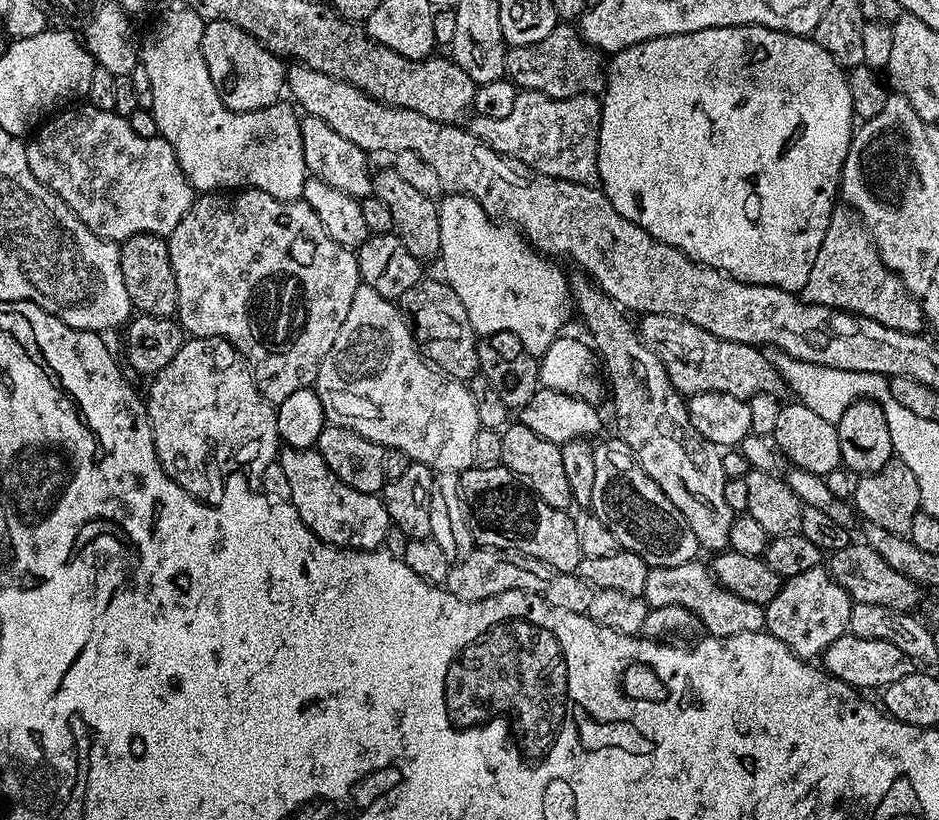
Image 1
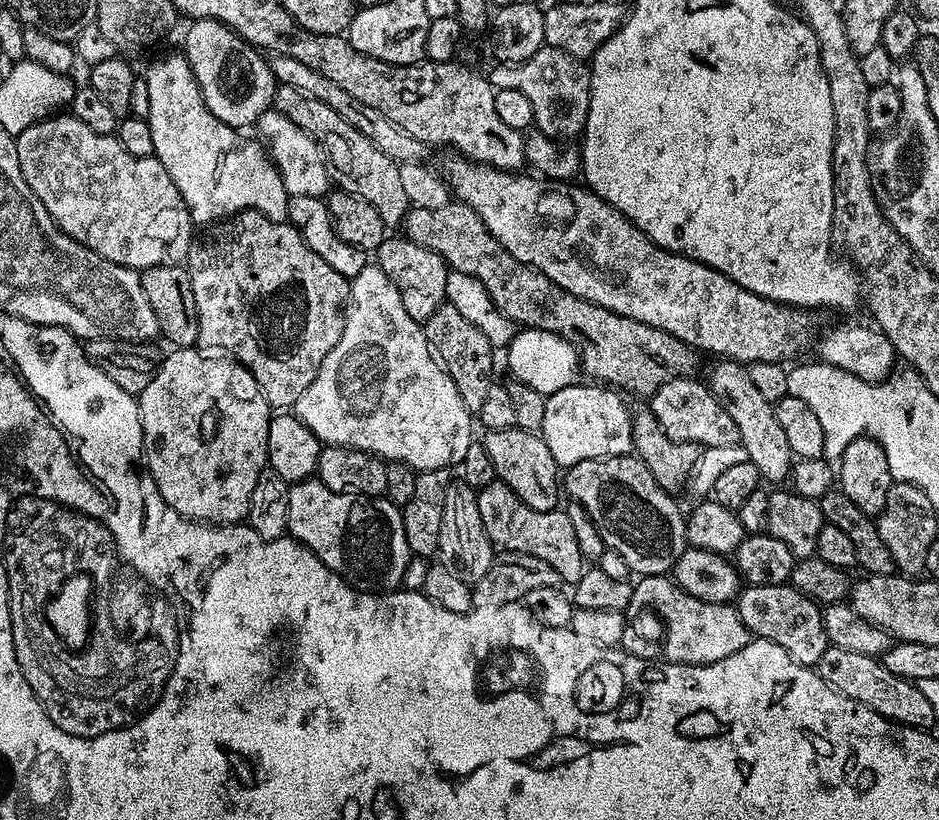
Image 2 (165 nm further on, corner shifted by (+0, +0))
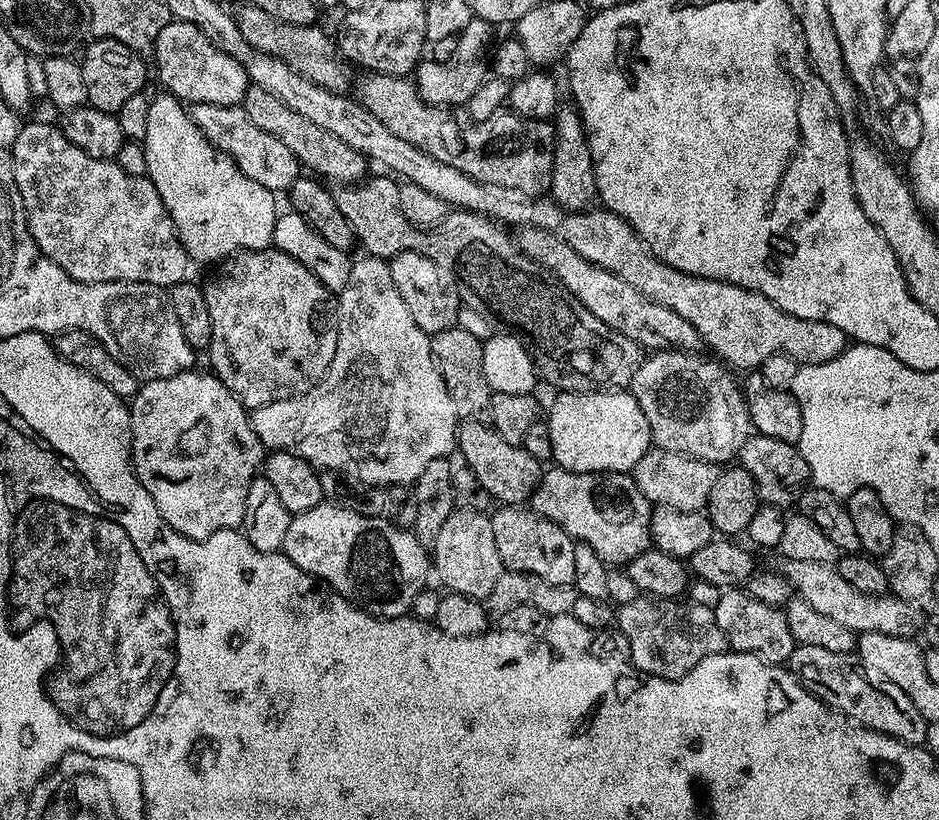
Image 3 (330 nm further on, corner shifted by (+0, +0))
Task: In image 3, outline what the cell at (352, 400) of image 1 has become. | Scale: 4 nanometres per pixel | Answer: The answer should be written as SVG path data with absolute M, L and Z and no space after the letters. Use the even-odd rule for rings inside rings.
M367 254L361 255L361 260L358 258L352 260L352 269L350 270L350 278L346 282L346 286L338 293L338 303L336 306L336 312L339 314L338 318L338 346L334 350L334 358L330 362L330 366L326 370L326 374L311 388L306 394L301 396L295 396L294 398L286 398L282 402L270 402L266 406L261 408L251 409L250 419L252 422L252 429L254 434L258 434L261 444L265 449L273 452L293 452L298 454L298 458L306 458L306 462L310 462L313 468L317 470L323 470L324 472L335 472L337 474L343 474L345 472L348 476L353 476L356 480L361 480L359 483L364 486L387 486L390 484L407 484L409 486L415 485L418 474L422 474L422 470L426 470L426 465L429 462L435 460L442 460L453 455L454 449L457 447L457 429L458 429L458 417L454 410L454 402L450 402L450 394L446 390L444 385L444 379L440 377L440 372L436 369L436 360L432 357L432 341L429 333L424 332L419 326L418 322L414 322L414 317L411 316L410 310L406 310L406 302L402 302L402 294L398 294L398 286L394 286L394 278L390 278L390 266L388 260L379 256L369 256Z

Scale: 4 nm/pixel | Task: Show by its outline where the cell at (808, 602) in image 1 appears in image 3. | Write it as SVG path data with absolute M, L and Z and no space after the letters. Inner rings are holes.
M743 587L723 589L714 611L718 630L726 634L726 642L733 652L749 652L761 656L770 664L783 665L796 649L797 642L790 634L790 626L786 626L783 611L766 606L766 602L758 602L758 598L750 598Z

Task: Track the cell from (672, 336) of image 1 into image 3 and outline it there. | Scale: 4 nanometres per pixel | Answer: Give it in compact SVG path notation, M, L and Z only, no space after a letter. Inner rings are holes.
M369 175L359 182L348 182L337 187L332 193L338 210L354 230L359 247L369 256L391 258L403 252L420 252L430 258L442 270L455 278L456 289L463 307L478 310L482 318L489 320L497 329L507 330L511 335L524 341L525 348L532 356L532 363L541 381L549 380L560 392L595 392L597 390L624 390L629 387L642 359L642 349L618 330L596 318L578 300L561 286L550 272L545 272L526 254L522 254L515 241L497 223L477 212L452 210L442 222L430 228L411 224L402 214L402 202L398 202L400 184L391 175Z

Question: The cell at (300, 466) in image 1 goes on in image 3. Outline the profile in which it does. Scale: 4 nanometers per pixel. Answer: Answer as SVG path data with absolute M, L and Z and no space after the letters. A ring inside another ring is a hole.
M322 502L310 510L295 513L286 529L282 551L294 566L298 566L298 570L315 576L371 616L391 618L405 615L411 609L415 595L426 588L423 580L430 576L430 552L421 544L415 531L394 526L380 514L358 514L339 502Z

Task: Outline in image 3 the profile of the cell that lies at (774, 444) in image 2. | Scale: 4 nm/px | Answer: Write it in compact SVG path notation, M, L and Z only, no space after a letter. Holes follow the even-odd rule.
M531 226L521 227L519 232L520 237L516 236L514 241L522 254L529 256L545 272L552 273L553 277L560 281L561 286L574 298L578 298L596 318L601 319L611 329L618 330L626 338L630 338L641 349L648 352L700 350L700 335L686 318L679 317L674 310L647 298L618 275L602 270L597 264L586 262L582 254L578 254L574 246L558 238L558 234Z

